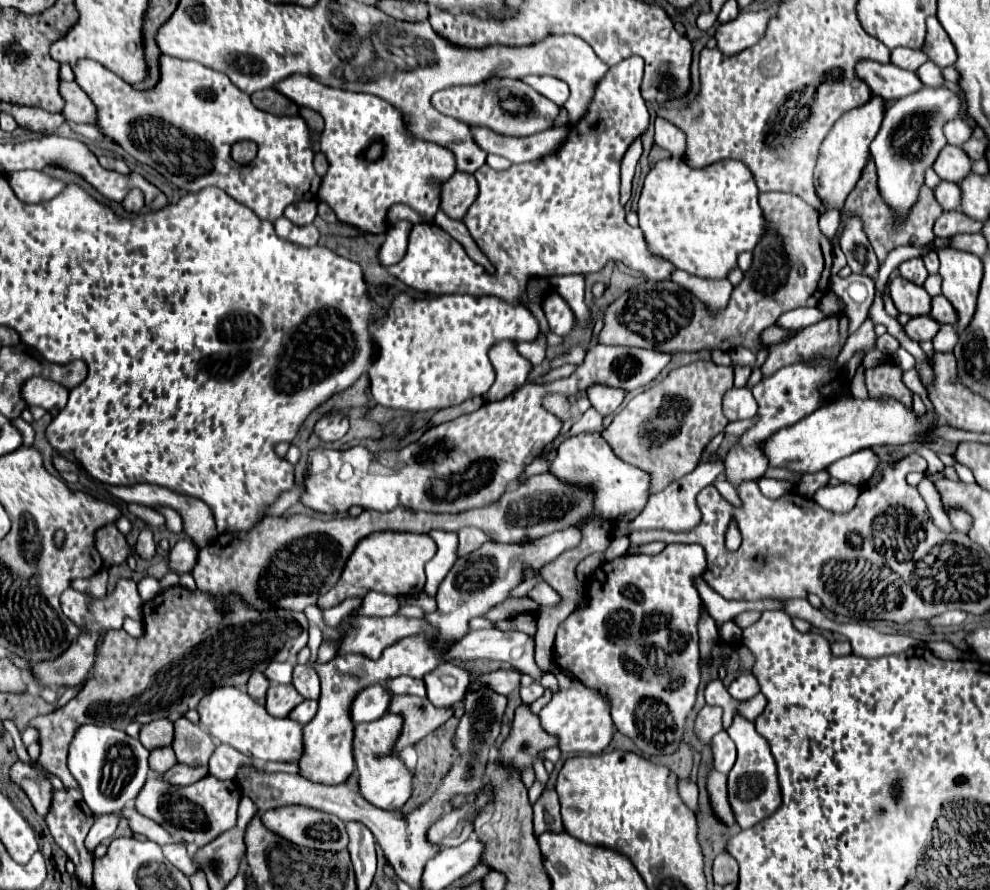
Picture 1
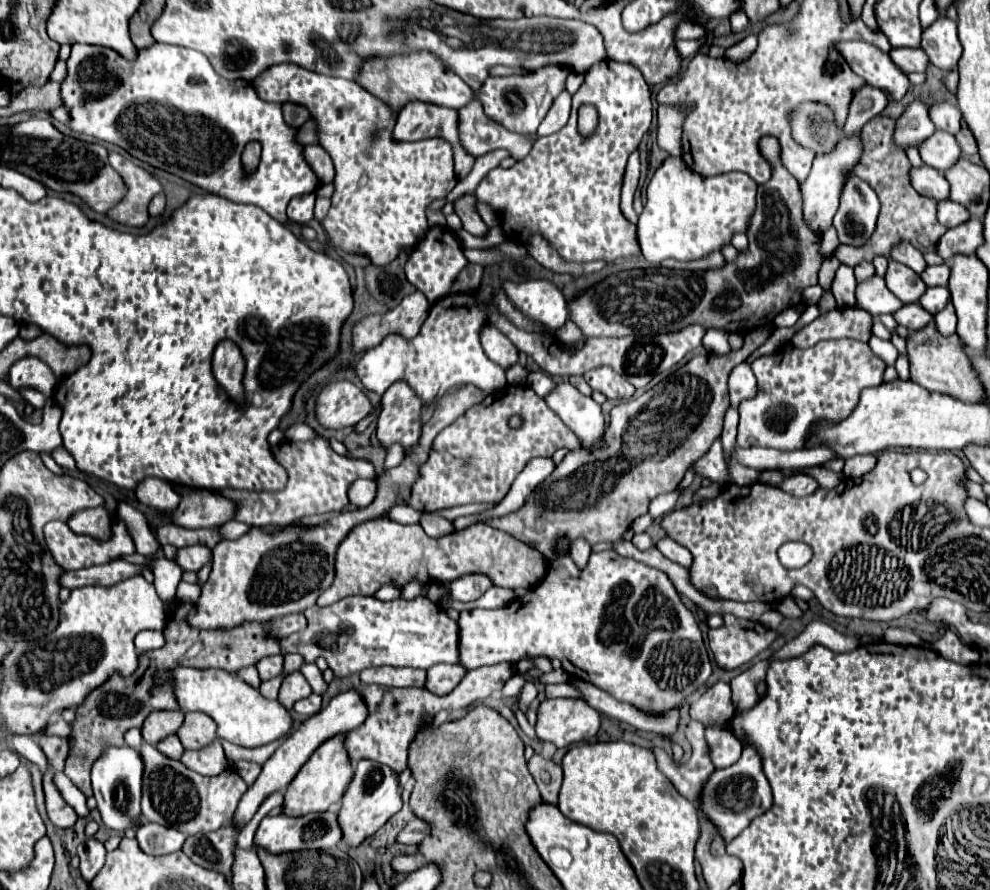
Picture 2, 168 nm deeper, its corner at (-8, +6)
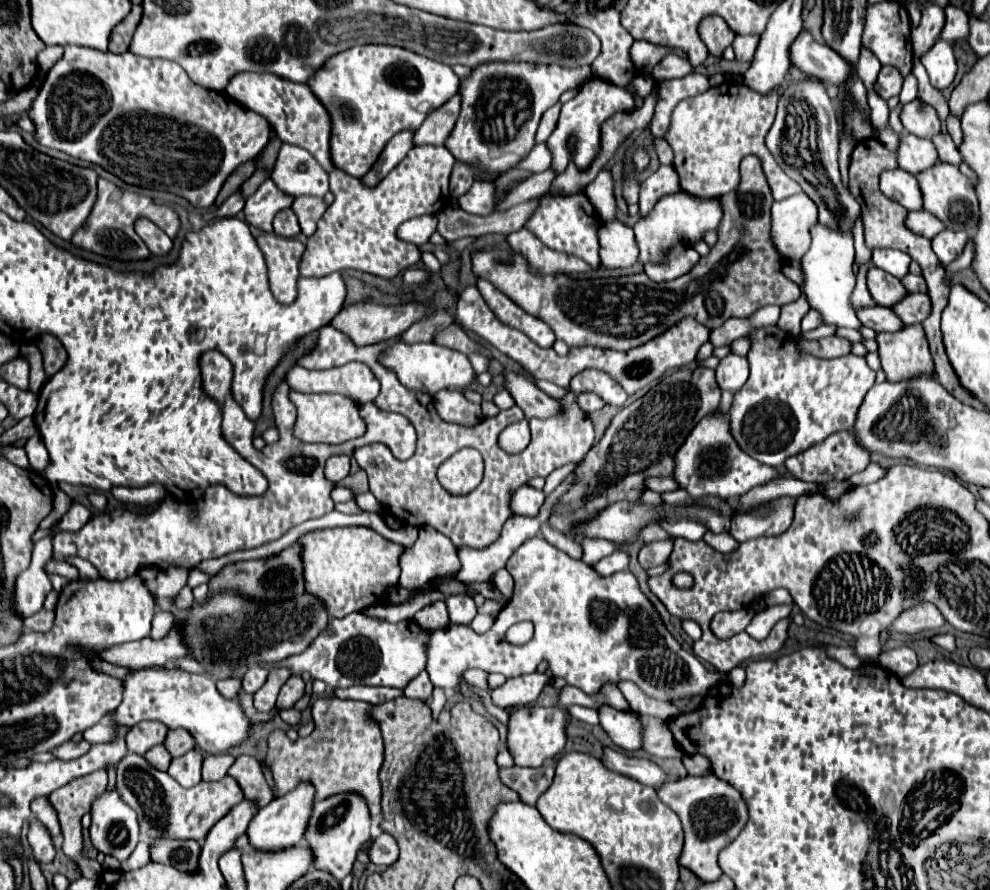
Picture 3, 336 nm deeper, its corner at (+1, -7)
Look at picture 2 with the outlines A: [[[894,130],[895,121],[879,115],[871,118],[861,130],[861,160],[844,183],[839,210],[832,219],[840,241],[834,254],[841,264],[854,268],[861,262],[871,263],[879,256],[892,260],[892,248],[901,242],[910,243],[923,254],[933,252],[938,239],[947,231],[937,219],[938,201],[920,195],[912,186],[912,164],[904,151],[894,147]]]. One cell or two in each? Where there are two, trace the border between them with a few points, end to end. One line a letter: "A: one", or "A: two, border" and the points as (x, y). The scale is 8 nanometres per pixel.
A: two, border (854, 174), (864, 180), (876, 194), (879, 210), (874, 230), (864, 243), (840, 244)

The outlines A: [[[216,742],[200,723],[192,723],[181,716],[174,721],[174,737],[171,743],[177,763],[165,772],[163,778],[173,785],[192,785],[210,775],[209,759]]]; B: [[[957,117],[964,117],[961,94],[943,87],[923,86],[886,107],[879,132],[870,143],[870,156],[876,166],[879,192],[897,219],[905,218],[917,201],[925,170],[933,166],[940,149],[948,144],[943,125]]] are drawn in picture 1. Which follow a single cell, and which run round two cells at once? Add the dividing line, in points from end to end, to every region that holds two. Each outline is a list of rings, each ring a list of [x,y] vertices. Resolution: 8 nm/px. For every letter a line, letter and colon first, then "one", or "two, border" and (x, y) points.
A: two, border (178, 762), (191, 765), (207, 765)
B: one

